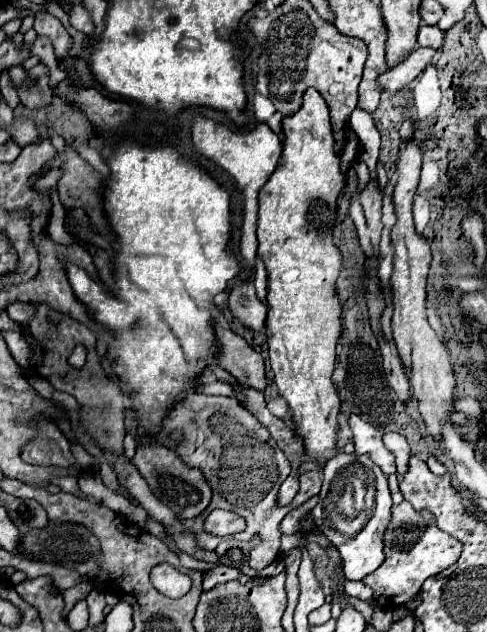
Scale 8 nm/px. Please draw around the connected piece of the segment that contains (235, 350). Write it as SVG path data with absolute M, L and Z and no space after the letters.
M218 326L216 336L220 340L218 364L224 370L228 370L244 388L254 388L258 392L264 392L268 382L264 374L262 356L252 346L248 346L248 342L242 336L230 330L222 330Z

